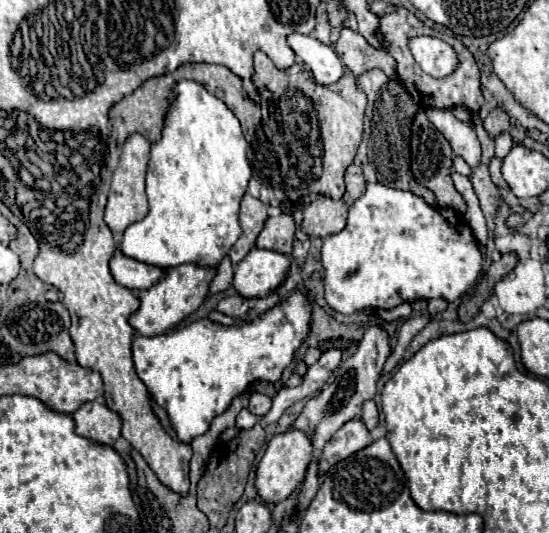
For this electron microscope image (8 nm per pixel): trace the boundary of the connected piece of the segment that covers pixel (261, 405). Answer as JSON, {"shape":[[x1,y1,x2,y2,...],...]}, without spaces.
{"shape":[[254,393,254,395,250,397,248,409,250,409,254,415,262,417,262,415,266,415,266,413,270,411,270,405,272,405,272,399,270,399,268,395,264,395,264,393]]}

